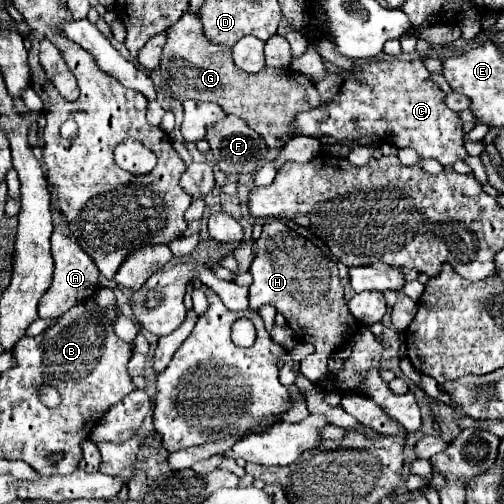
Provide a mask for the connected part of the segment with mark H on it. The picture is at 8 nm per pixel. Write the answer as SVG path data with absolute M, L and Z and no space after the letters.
M276 220L266 222L262 236L254 242L250 274L254 278L250 286L250 308L258 310L262 304L276 306L276 310L286 316L286 324L296 334L298 342L310 342L316 348L312 358L300 362L300 372L312 382L324 380L328 376L326 364L330 354L342 348L358 330L358 322L354 322L344 300L336 262L332 262L310 240Z

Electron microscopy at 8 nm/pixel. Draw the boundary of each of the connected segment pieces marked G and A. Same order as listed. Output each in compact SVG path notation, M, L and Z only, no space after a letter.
M186 12L176 24L166 30L166 44L162 50L162 78L166 80L172 96L176 100L202 100L216 102L226 114L236 114L250 124L268 144L270 150L280 150L290 138L290 124L298 112L320 106L320 96L314 82L294 70L270 68L270 72L246 74L244 70L234 66L228 48L220 48L220 56L216 48L204 38L202 24L198 16Z
M56 218L56 226L52 232L52 257L54 260L54 273L52 283L46 293L42 296L38 305L38 317L40 319L58 318L66 310L70 310L74 304L80 304L96 294L100 284L98 270L92 262L92 258L76 244L76 240L70 236L64 220Z

